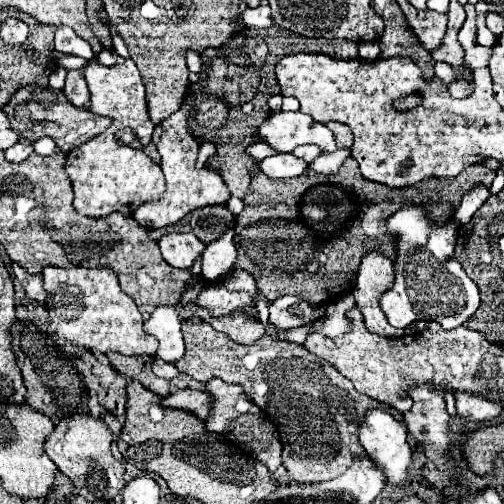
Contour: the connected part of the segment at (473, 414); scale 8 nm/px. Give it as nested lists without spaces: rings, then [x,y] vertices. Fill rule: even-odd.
[[[460,392],[454,398],[456,398],[456,412],[468,422],[486,422],[498,418],[502,412],[502,406],[498,402],[480,398],[478,394]]]

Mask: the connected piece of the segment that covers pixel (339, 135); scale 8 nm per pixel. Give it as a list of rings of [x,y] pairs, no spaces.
[[[330,122],[326,124],[332,132],[334,132],[334,138],[336,138],[336,146],[338,148],[352,148],[352,132],[348,130],[346,124],[336,124],[336,122]]]

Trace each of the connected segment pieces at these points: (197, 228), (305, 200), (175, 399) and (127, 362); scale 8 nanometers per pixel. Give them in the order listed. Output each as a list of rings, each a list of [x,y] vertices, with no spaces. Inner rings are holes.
[[[226,206],[196,208],[178,226],[170,226],[170,230],[150,230],[148,238],[154,238],[154,242],[158,242],[166,232],[176,232],[180,230],[180,226],[186,226],[186,230],[196,234],[204,244],[212,244],[234,226],[234,216]]]
[[[472,164],[456,178],[426,178],[418,186],[398,188],[398,190],[388,188],[388,192],[384,188],[384,196],[380,194],[376,198],[376,206],[374,206],[374,200],[372,202],[368,200],[368,190],[372,190],[372,182],[366,178],[360,178],[358,170],[344,170],[344,174],[336,172],[336,174],[328,174],[328,176],[308,170],[306,174],[300,174],[296,178],[286,178],[286,180],[272,180],[260,172],[256,178],[252,178],[250,190],[244,196],[244,212],[236,218],[236,228],[234,228],[234,244],[238,250],[236,268],[250,272],[256,280],[258,290],[270,302],[280,296],[286,296],[286,294],[298,296],[310,304],[336,302],[354,290],[356,272],[358,272],[358,266],[360,266],[360,260],[364,254],[380,252],[386,258],[390,258],[392,262],[396,260],[396,246],[394,246],[394,242],[388,240],[386,220],[400,206],[404,206],[404,204],[428,206],[428,210],[430,210],[428,218],[436,224],[446,224],[448,220],[452,220],[456,206],[460,206],[460,198],[468,190],[472,190],[472,186],[490,188],[494,178],[496,178],[496,172],[490,172],[482,164]]]
[[[178,390],[176,394],[170,394],[168,398],[162,400],[164,406],[170,408],[182,408],[182,410],[190,410],[194,412],[198,418],[206,420],[210,410],[212,410],[212,396],[208,392],[200,392],[200,390]]]
[[[108,352],[106,354],[112,368],[118,370],[122,376],[126,378],[134,378],[138,380],[144,388],[148,388],[150,392],[156,392],[160,396],[168,396],[168,380],[154,376],[150,364],[152,358],[150,356],[122,356],[116,352]]]

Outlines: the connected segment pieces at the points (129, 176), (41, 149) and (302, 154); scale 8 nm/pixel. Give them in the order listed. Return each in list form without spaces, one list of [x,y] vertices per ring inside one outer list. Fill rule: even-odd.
[[[92,58],[86,66],[84,80],[90,90],[90,110],[108,116],[112,124],[66,156],[66,172],[74,186],[74,208],[78,214],[92,218],[102,218],[112,212],[132,216],[140,204],[164,196],[164,174],[142,150],[152,140],[154,122],[148,116],[140,72],[132,60],[106,68]]]
[[[40,138],[31,144],[34,146],[34,152],[40,156],[50,156],[56,152],[56,144],[54,144],[54,140],[50,140],[50,138]]]
[[[312,144],[298,146],[298,148],[294,150],[294,156],[302,158],[302,160],[304,160],[304,162],[308,162],[308,164],[310,164],[318,154],[320,154],[320,148],[318,148],[318,146],[312,146]]]

